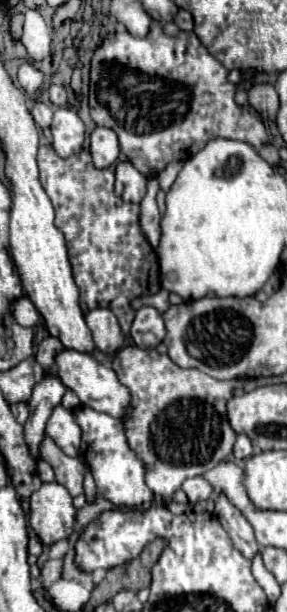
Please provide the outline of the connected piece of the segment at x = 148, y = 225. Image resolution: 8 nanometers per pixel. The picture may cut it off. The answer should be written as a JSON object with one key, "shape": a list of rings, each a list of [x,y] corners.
{"shape":[[[150,177],[148,179],[148,193],[140,203],[140,227],[144,231],[144,235],[148,237],[148,243],[152,245],[152,249],[158,247],[160,243],[160,213],[156,207],[156,193],[158,193],[158,179]]]}

